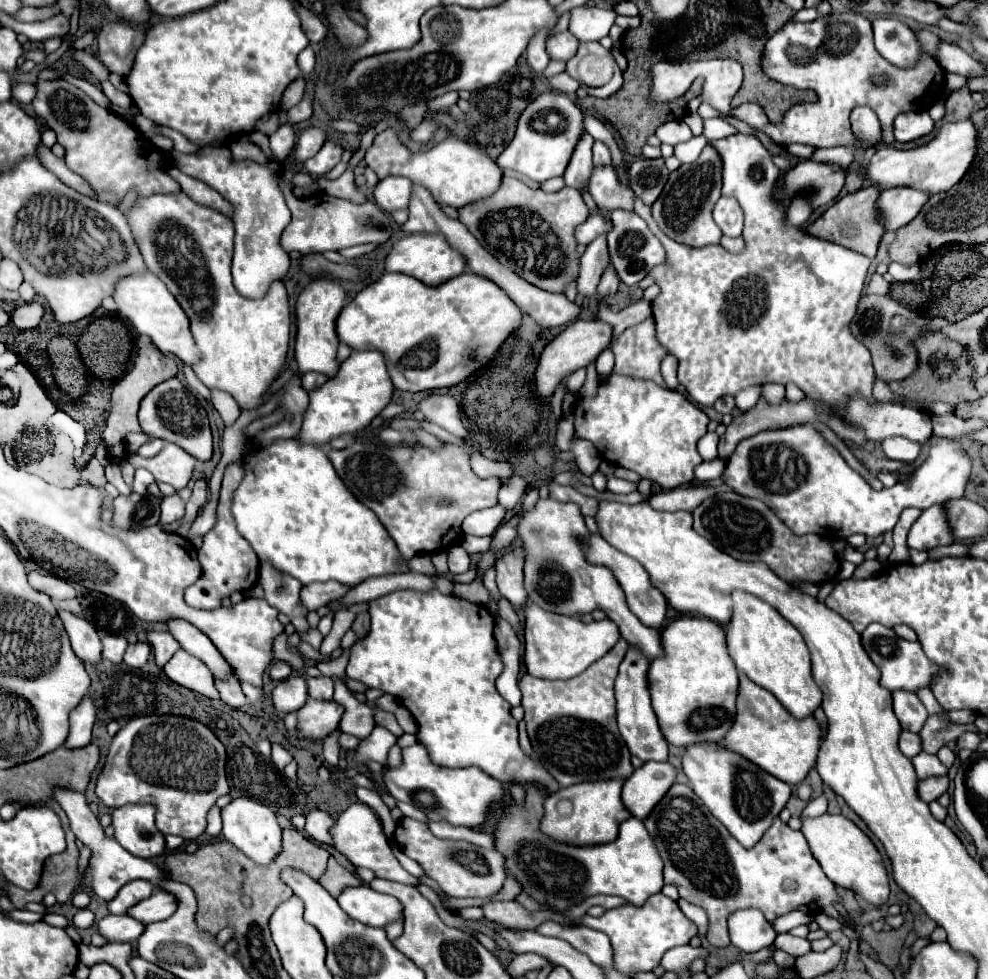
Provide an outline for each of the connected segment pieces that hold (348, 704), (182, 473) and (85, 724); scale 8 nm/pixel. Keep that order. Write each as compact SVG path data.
M331 677L335 683L335 703L339 703L345 713L341 717L339 729L343 733L355 735L357 739L365 739L369 735L369 731L375 727L373 721L373 707L369 707L367 703L359 703L353 693L347 689L347 685L343 683L341 677Z
M167 443L163 447L163 451L151 459L132 454L128 461L134 468L145 467L147 471L153 473L155 481L169 483L177 491L187 487L191 473L195 469L195 463L197 463L195 457L191 457L189 453L185 453L181 447L177 447L173 443Z
M87 695L79 707L75 707L69 715L69 735L63 743L67 749L87 747L91 743L91 729L95 723L95 707L91 697Z

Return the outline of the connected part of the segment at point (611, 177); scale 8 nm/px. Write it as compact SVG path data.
M609 165L593 167L591 177L587 181L587 191L591 193L595 203L599 207L607 207L607 211L613 211L613 209L633 211L633 201L635 201L633 191L631 189L623 191L619 187L619 181L615 179L615 171Z

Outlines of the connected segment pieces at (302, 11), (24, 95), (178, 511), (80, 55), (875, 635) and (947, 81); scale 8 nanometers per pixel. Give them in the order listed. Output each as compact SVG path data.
M299 3L295 7L297 7L297 15L301 19L301 27L303 27L307 39L311 43L321 43L327 37L327 27L323 25L323 21L313 11L309 11L307 7L303 7Z
M19 83L12 89L12 99L21 104L29 104L35 97L35 85L30 83Z
M165 497L161 501L161 519L159 525L169 525L179 521L185 515L185 503L179 497Z
M77 50L75 59L91 72L100 82L108 80L110 72L100 60L85 50Z
M871 623L861 633L861 643L863 643L863 649L867 651L867 655L871 657L871 661L881 671L881 679L879 679L881 687L885 687L889 691L899 691L901 689L901 691L917 693L923 687L931 687L933 677L939 677L939 673L941 673L939 665L935 665L931 659L927 659L919 641L901 639L899 635L893 633L893 629L883 627L879 623Z
M946 73L944 77L944 87L956 91L966 85L967 79L961 75Z

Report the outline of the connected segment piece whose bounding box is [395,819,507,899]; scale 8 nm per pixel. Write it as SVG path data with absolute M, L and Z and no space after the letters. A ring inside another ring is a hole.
M401 819L395 829L395 841L407 857L415 859L425 873L439 883L439 887L451 897L493 897L503 889L505 881L505 857L499 851L485 851L463 841L441 841L431 835L429 827L411 819Z

